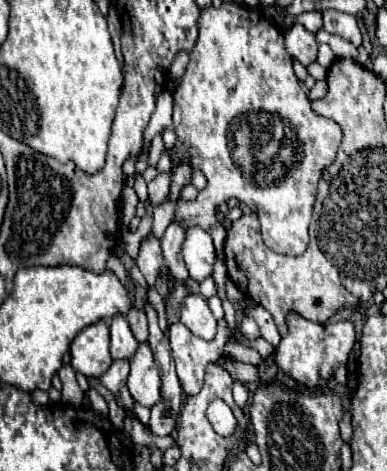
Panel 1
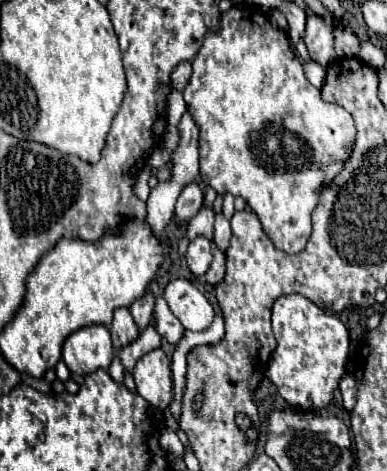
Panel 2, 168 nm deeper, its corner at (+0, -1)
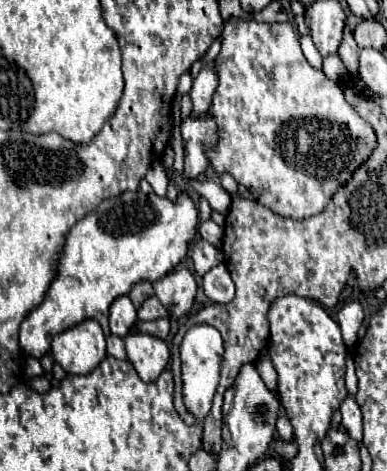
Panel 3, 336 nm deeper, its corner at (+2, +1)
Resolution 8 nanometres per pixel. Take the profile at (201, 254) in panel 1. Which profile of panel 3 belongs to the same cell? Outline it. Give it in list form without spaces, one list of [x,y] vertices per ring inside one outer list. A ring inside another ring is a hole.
[[[199,238],[199,240],[195,240],[195,244],[191,248],[191,260],[193,260],[195,272],[199,276],[205,276],[213,266],[223,262],[223,252],[219,248],[211,246],[207,240]]]

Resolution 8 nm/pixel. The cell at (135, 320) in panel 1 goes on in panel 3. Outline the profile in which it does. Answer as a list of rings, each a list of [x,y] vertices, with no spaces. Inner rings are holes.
[[[139,282],[139,284],[135,284],[135,286],[131,288],[129,298],[131,298],[131,302],[133,302],[135,308],[141,308],[141,304],[143,304],[147,298],[151,298],[153,294],[155,294],[155,292],[153,292],[153,284],[151,284],[151,282]]]

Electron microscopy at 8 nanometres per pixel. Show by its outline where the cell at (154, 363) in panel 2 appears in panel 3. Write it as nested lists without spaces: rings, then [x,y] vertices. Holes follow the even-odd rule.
[[[127,334],[125,338],[127,356],[135,366],[139,378],[143,382],[155,382],[159,374],[169,366],[171,354],[163,340],[147,336],[147,334]]]

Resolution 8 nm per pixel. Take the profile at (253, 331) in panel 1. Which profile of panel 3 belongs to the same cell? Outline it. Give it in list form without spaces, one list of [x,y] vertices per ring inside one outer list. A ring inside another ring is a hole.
[[[147,298],[143,306],[139,308],[139,318],[141,320],[153,320],[153,318],[169,318],[169,310],[155,298]]]

